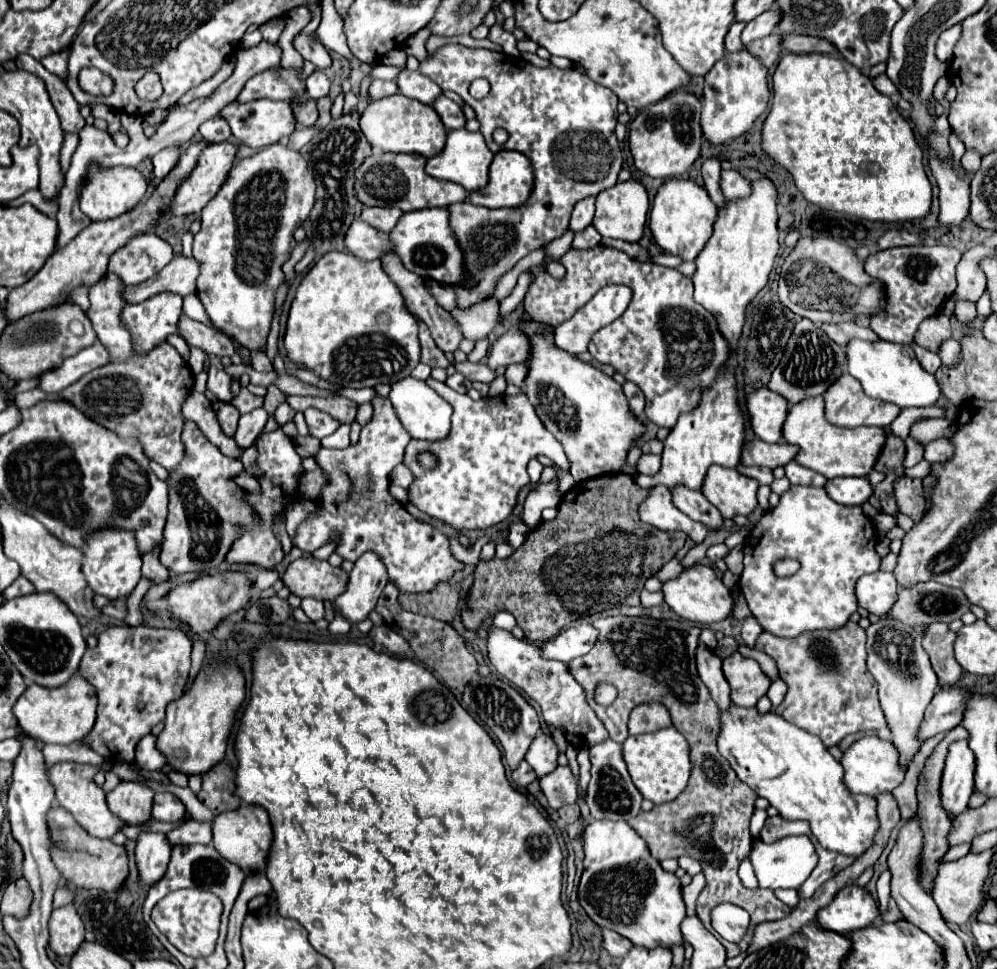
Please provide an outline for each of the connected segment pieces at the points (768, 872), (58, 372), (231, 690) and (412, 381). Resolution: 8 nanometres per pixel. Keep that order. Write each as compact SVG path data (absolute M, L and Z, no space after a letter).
M788 836L788 838L782 838L778 842L774 842L774 844L764 844L758 838L758 840L754 840L750 862L752 862L752 868L754 868L754 874L758 878L760 888L770 888L770 890L794 888L794 890L798 890L800 884L814 870L816 862L818 862L818 856L816 856L814 846L812 846L808 836Z
M96 340L90 348L78 352L72 358L66 358L62 362L62 366L58 366L50 372L44 372L44 376L38 376L38 388L48 394L62 392L70 384L78 382L84 374L108 364L108 360L110 360L110 356L108 356L106 348L100 344L100 340Z
M214 662L212 666L204 666L190 692L174 700L166 710L166 726L156 740L156 748L160 748L160 752L166 756L168 766L174 772L182 772L186 776L202 776L220 764L224 760L234 714L240 708L244 696L244 676L236 664L226 666Z
M412 376L400 380L400 382L390 386L388 398L394 404L398 418L402 420L402 424L406 426L406 430L410 432L412 438L440 440L440 438L448 436L452 406L444 398L440 398L424 380L418 380L418 378L412 378Z

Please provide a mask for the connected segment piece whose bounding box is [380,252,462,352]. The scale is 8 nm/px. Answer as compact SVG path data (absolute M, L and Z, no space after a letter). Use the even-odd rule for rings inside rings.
M386 252L384 258L380 258L380 262L382 262L382 268L386 270L386 274L392 278L392 282L398 284L398 288L400 288L400 292L402 292L402 296L404 296L404 302L406 302L406 306L408 306L408 310L410 310L412 314L416 314L418 318L422 318L422 320L428 324L436 346L438 346L440 350L444 350L444 352L454 352L454 350L458 350L458 344L460 344L460 340L462 340L462 334L460 334L460 330L458 330L458 324L456 324L456 320L454 320L444 308L440 308L440 306L436 304L436 300L428 294L428 290L426 290L424 284L422 284L422 278L416 276L416 274L412 274L412 272L408 272L408 270L400 264L400 258L398 258L394 252Z

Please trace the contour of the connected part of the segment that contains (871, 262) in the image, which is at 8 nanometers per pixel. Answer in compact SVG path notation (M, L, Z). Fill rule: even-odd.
M906 246L906 248L890 248L866 258L866 274L874 280L880 280L886 288L888 308L882 314L874 314L870 318L872 330L888 342L910 344L914 340L914 332L918 324L934 316L948 296L956 290L956 264L960 262L962 252L950 246Z

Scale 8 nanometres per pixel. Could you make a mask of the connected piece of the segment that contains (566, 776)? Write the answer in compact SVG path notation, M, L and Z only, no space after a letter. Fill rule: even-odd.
M558 766L554 772L540 778L540 790L554 810L574 804L578 798L578 782L568 766Z

